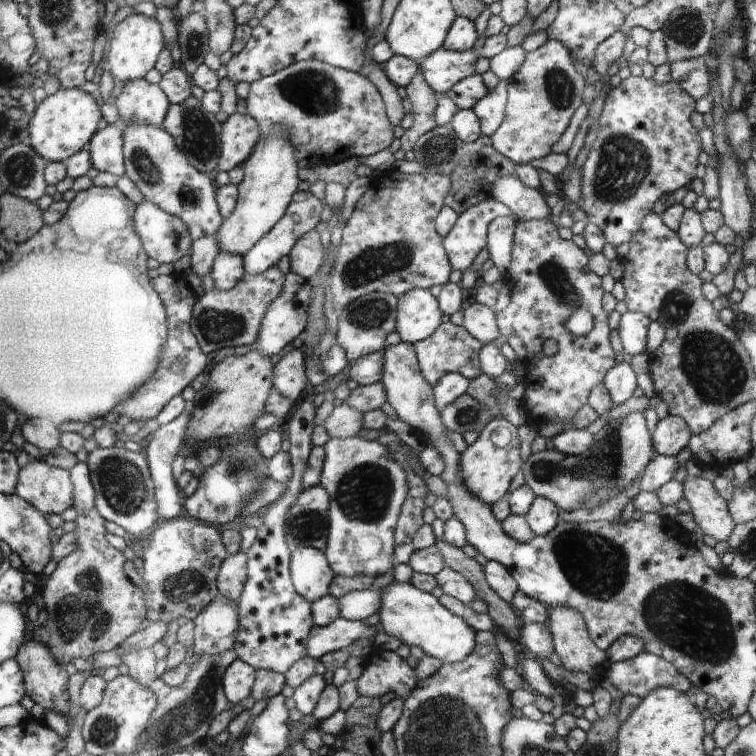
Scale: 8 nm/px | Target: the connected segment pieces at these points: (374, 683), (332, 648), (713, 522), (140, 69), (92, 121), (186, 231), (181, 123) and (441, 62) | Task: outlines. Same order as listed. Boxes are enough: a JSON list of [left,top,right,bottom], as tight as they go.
[[357,650,419,700],[308,616,375,662],[683,476,737,542],[108,12,166,86],[30,87,104,162],[136,200,195,264],[165,96,223,175],[418,46,478,94]]

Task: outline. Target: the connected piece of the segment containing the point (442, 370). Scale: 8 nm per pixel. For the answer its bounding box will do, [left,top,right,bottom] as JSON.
[413,321,484,386]

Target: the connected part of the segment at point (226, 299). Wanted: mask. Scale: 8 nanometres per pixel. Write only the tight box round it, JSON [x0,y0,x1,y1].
[194,266,285,353]

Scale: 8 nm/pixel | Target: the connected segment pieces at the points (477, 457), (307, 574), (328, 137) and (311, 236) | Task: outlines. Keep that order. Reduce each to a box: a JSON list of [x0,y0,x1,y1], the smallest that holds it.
[[460,417,522,504],[292,547,335,603],[246,59,392,170],[289,232,323,279]]

